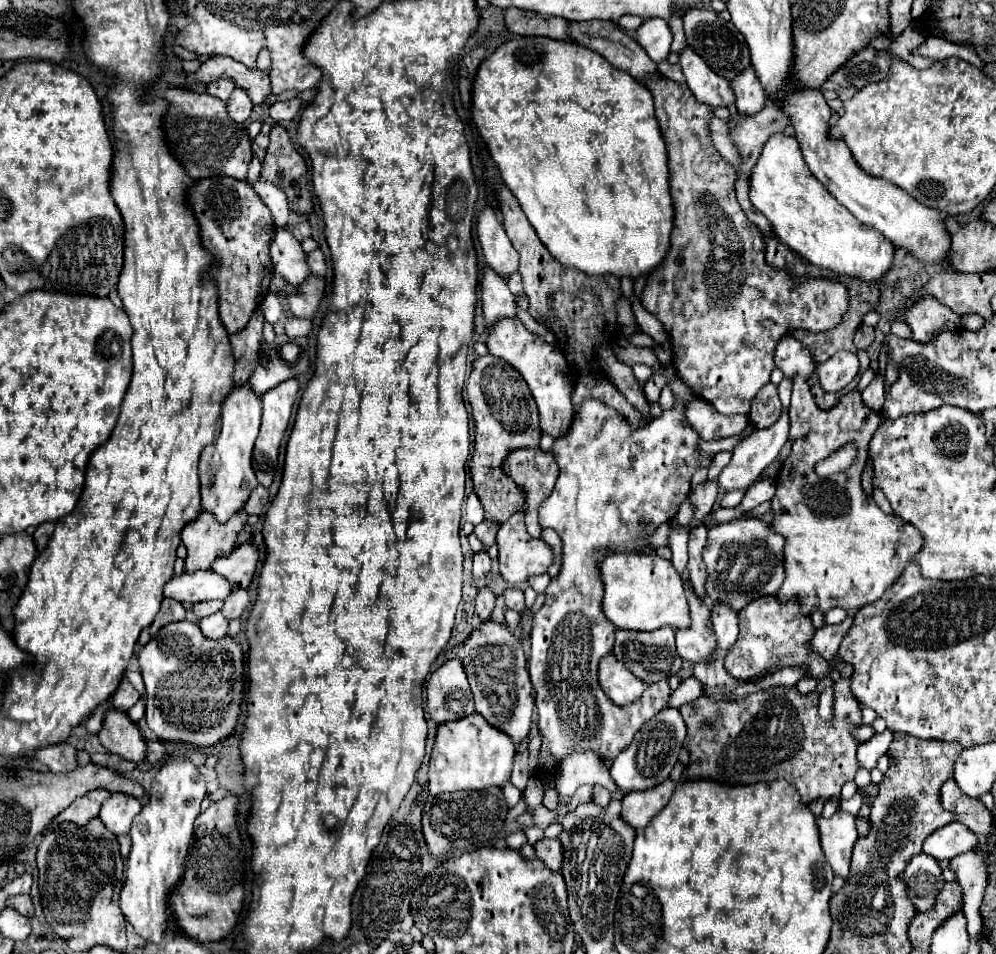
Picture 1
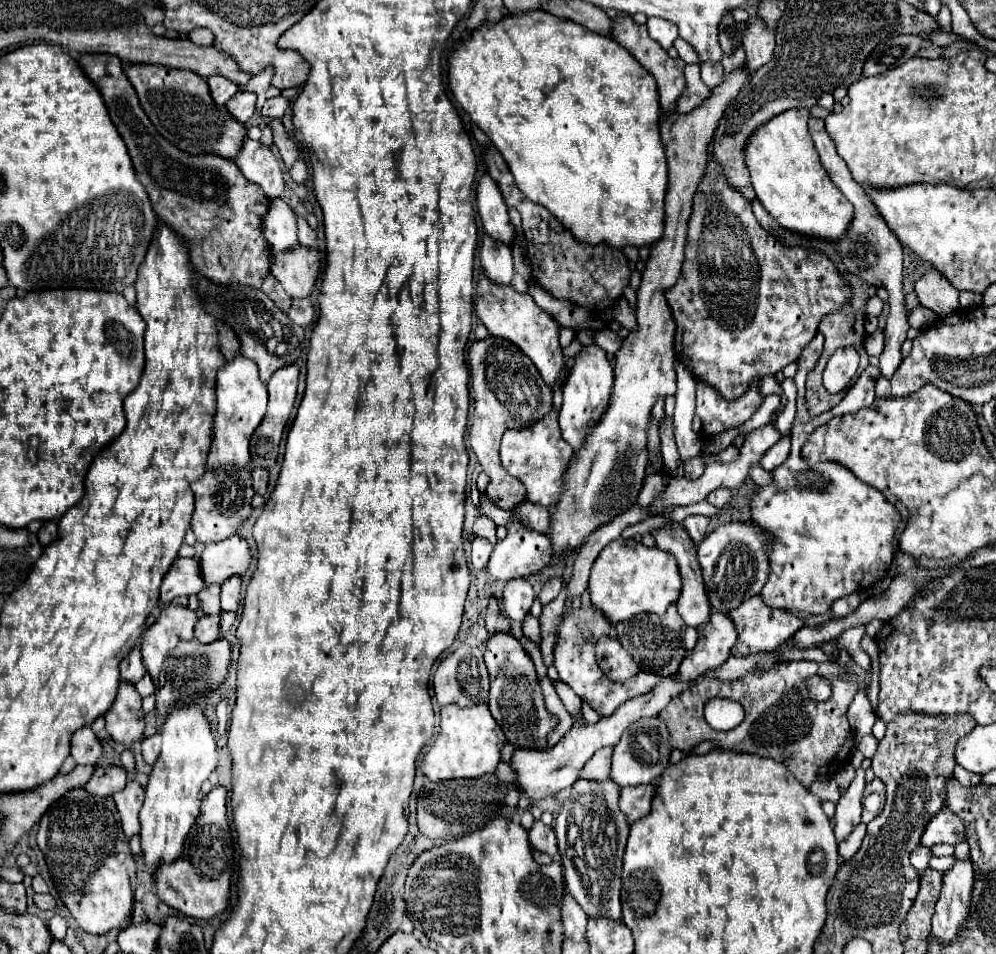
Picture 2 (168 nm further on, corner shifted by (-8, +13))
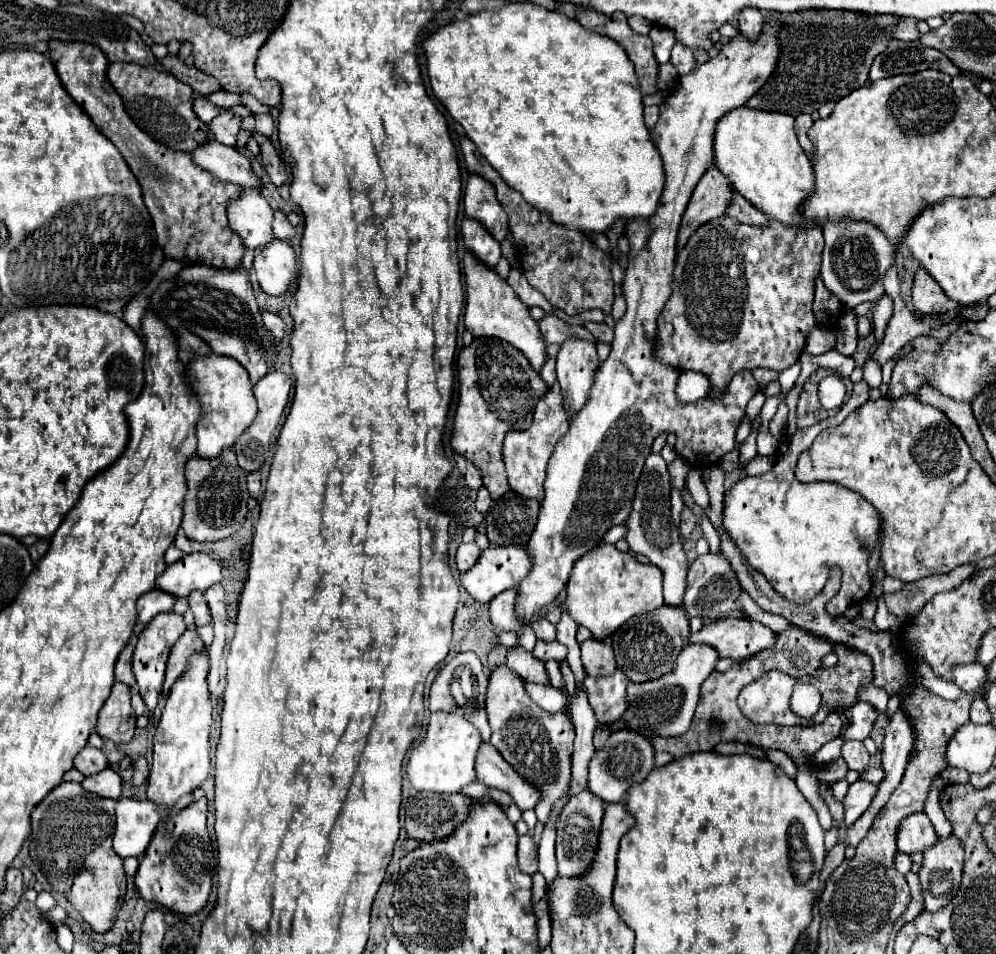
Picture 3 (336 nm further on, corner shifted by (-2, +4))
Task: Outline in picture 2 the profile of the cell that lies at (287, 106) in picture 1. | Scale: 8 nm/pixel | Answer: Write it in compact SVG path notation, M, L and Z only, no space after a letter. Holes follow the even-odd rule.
M279 95L279 97L273 97L273 99L267 99L265 101L263 115L265 117L271 117L271 119L281 119L287 107L289 107L289 101L283 95Z

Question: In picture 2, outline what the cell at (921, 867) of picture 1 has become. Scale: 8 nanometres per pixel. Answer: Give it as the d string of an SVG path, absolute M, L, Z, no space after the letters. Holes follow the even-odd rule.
M919 845L913 853L911 853L911 863L913 867L917 869L919 875L923 875L927 869L929 869L929 859L931 859L931 849L925 847L925 845Z

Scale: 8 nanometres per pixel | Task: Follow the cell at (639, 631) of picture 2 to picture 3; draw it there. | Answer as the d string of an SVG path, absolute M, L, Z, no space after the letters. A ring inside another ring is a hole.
M661 606L653 612L633 616L627 620L613 636L613 650L615 650L615 660L617 668L625 672L625 676L631 682L645 682L645 680L655 680L661 678L663 674L671 672L675 666L675 660L687 642L689 636L689 618L683 606Z

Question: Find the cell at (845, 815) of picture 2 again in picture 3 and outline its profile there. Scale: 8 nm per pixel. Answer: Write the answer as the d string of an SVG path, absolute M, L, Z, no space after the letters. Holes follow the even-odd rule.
M857 780L855 784L849 786L849 792L843 802L843 808L845 808L845 826L843 828L849 828L871 806L875 792L877 792L877 784L871 784L865 780Z

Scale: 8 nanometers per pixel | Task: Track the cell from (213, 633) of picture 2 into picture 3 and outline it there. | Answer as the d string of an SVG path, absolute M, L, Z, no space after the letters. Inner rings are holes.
M187 630L171 648L171 654L169 654L169 660L167 660L167 670L165 670L165 682L163 682L163 690L161 690L161 696L169 696L171 692L171 686L175 684L175 680L181 676L181 672L185 670L185 662L187 658L201 650L203 648L203 642L199 640L199 636L195 634L195 630Z

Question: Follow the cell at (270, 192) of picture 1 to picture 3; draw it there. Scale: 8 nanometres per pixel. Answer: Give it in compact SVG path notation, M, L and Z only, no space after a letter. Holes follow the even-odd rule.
M209 140L191 154L193 162L217 176L223 182L239 184L241 188L261 190L263 182L251 172L251 160L241 154L237 148L217 144L217 140Z

